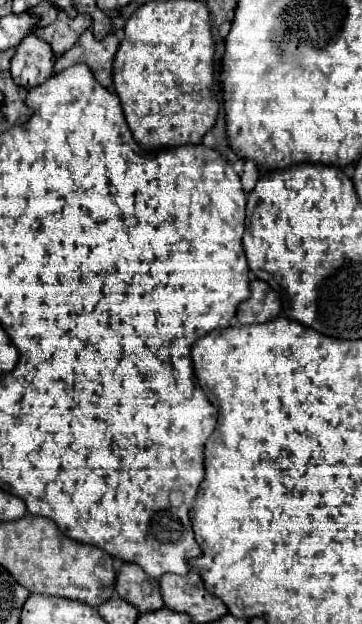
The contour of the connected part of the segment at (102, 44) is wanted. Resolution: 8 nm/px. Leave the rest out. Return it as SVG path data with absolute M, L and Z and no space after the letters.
M85 31L79 41L57 57L55 61L55 73L71 67L73 63L87 63L93 73L97 75L97 81L111 89L113 87L113 59L119 47L119 39L115 33L109 33L105 39L95 39L91 31Z

